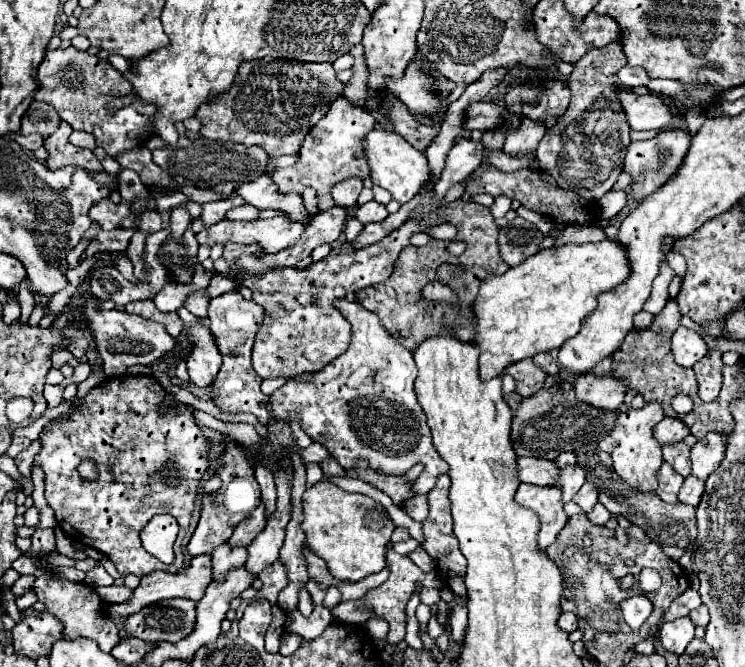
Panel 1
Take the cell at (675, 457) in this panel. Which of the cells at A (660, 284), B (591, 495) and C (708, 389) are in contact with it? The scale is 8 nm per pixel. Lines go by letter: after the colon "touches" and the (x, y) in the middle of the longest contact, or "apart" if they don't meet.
A: apart
B: apart
C: apart

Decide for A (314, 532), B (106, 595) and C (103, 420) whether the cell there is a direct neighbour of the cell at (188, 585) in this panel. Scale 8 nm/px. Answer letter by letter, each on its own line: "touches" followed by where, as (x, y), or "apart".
A: apart
B: touches (120, 601)
C: touches (163, 570)

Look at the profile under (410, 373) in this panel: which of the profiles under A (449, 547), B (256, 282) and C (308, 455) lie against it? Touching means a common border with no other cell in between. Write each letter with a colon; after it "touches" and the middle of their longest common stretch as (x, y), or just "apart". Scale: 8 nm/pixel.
A: touches (435, 482)
B: touches (350, 329)
C: touches (325, 447)

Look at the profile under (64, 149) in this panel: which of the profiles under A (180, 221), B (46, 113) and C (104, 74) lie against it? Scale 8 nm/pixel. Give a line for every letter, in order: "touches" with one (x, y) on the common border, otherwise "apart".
A: apart
B: touches (55, 130)
C: touches (68, 123)

